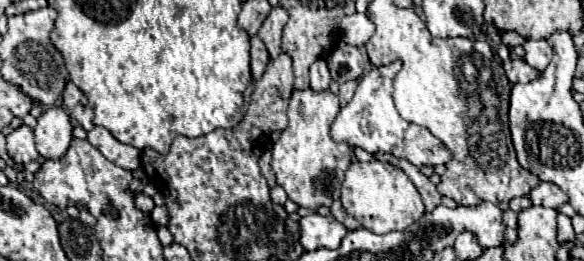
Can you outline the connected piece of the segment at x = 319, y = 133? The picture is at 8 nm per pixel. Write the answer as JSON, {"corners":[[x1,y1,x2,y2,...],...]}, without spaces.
{"corners":[[308,88,292,92,288,126,272,148,272,170,276,174,276,184,282,186,286,196,300,208,318,210,340,198,340,186,352,160,352,148,346,142,334,142,330,136,330,126,338,110,338,96,330,90,314,92]]}

